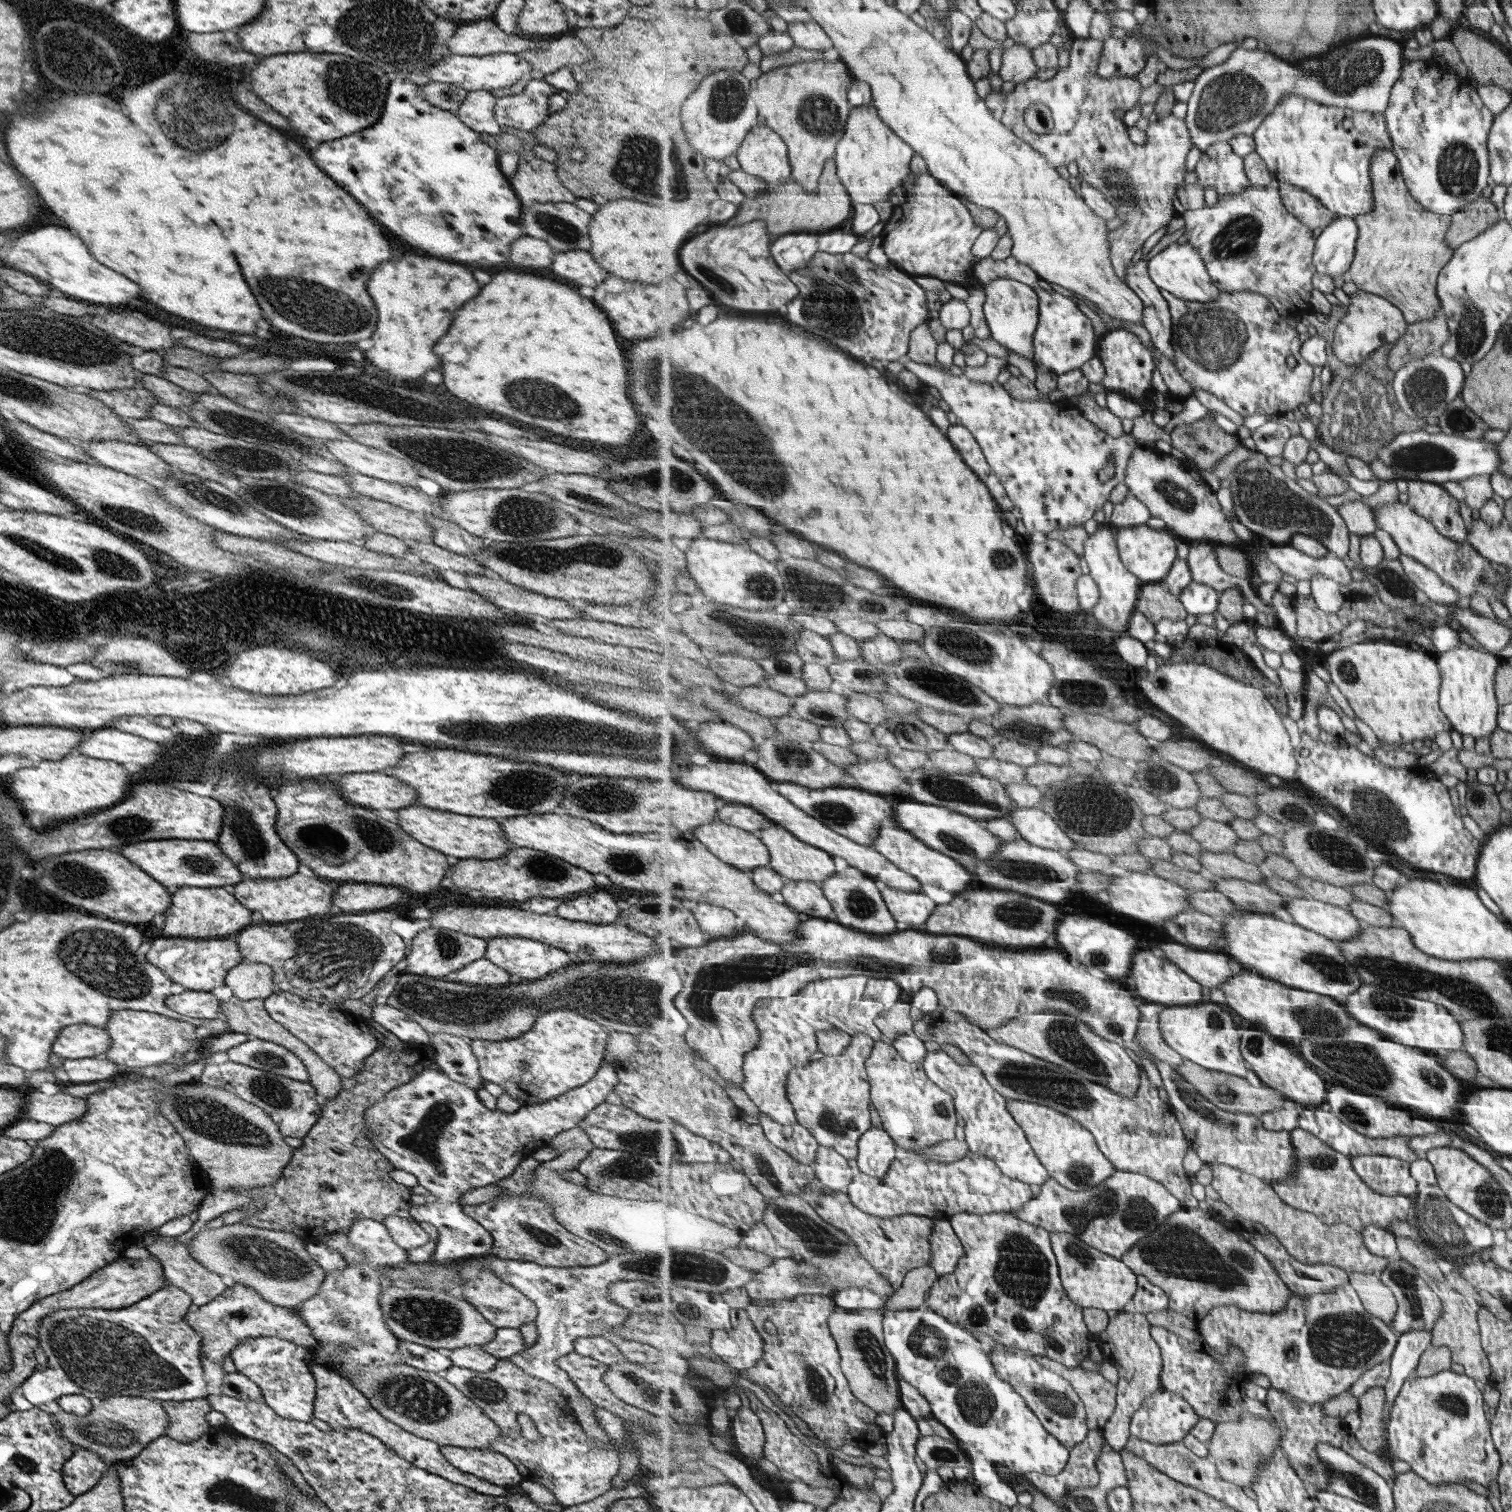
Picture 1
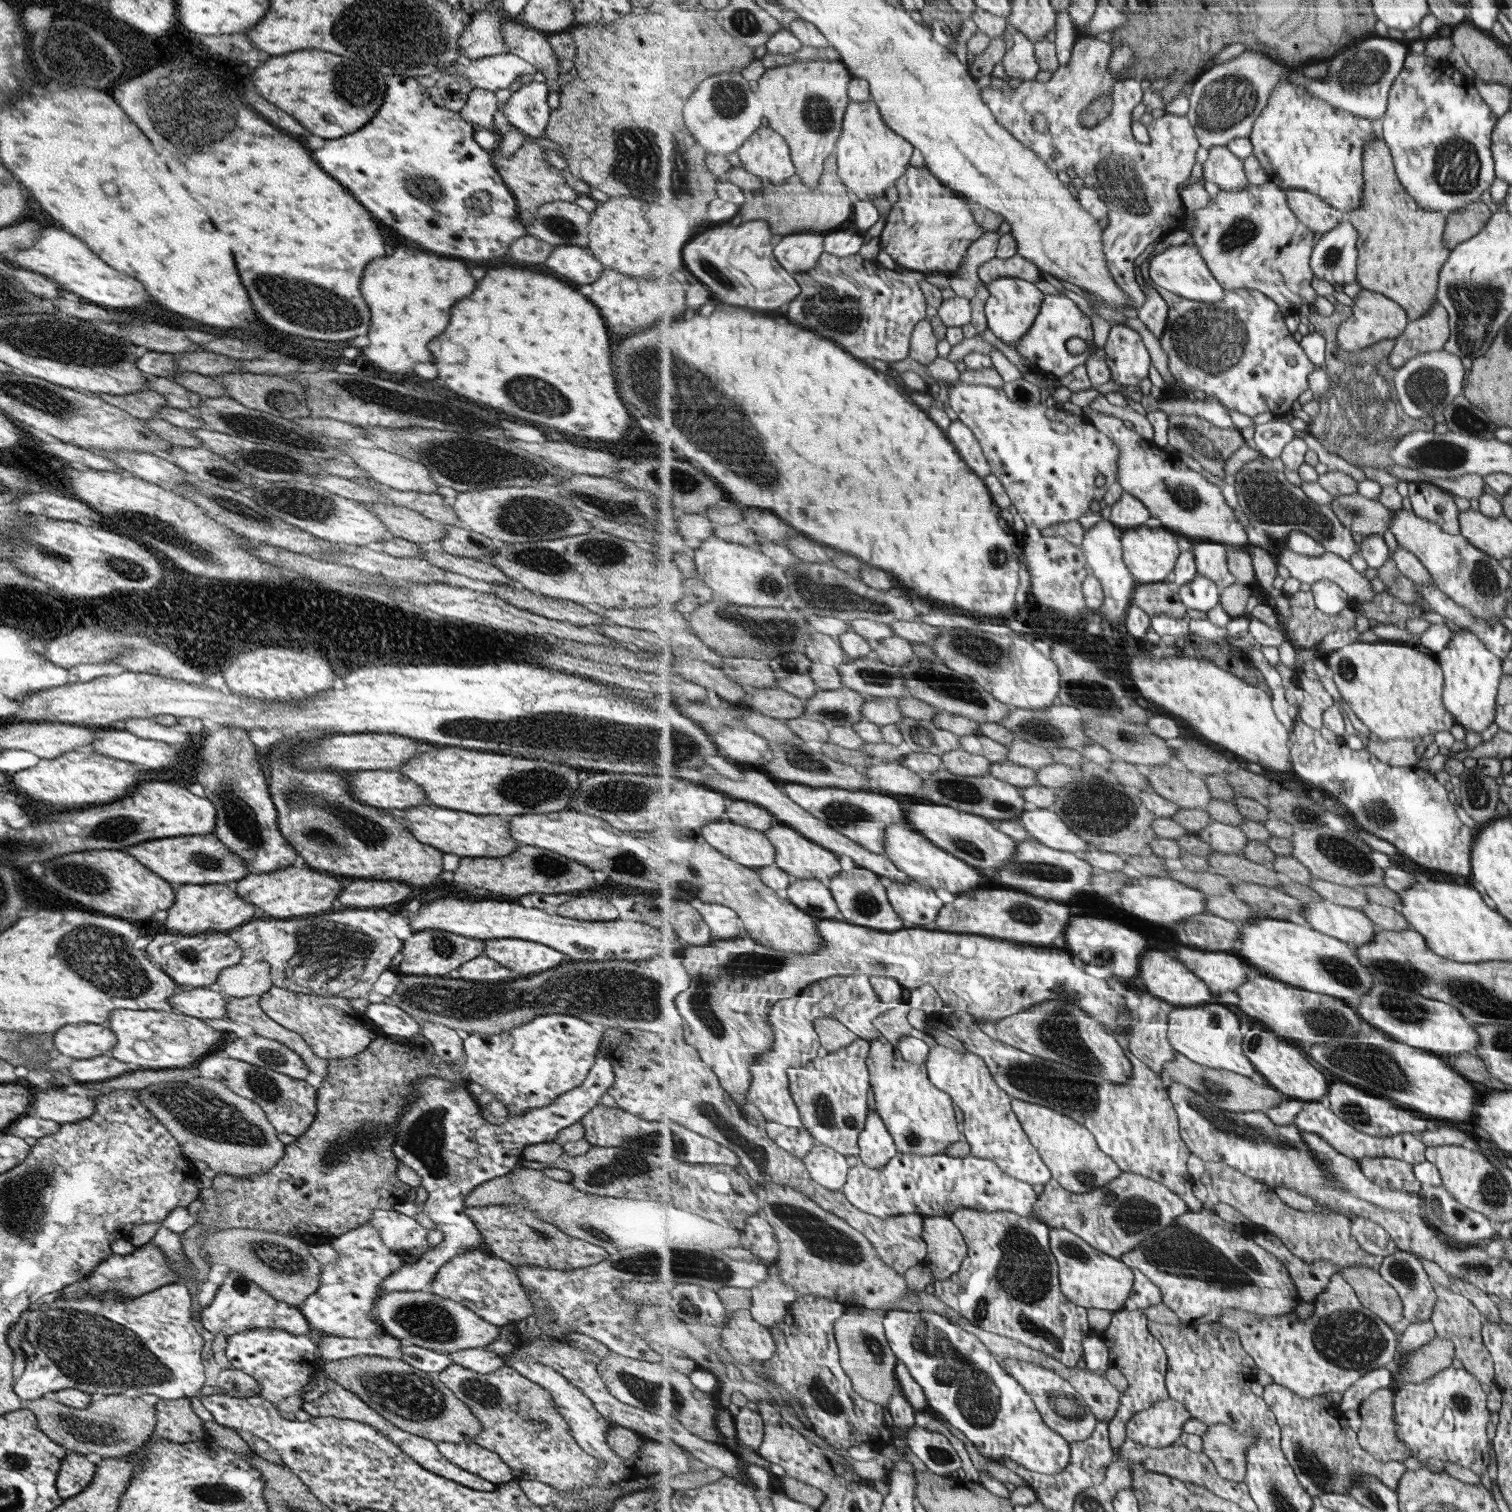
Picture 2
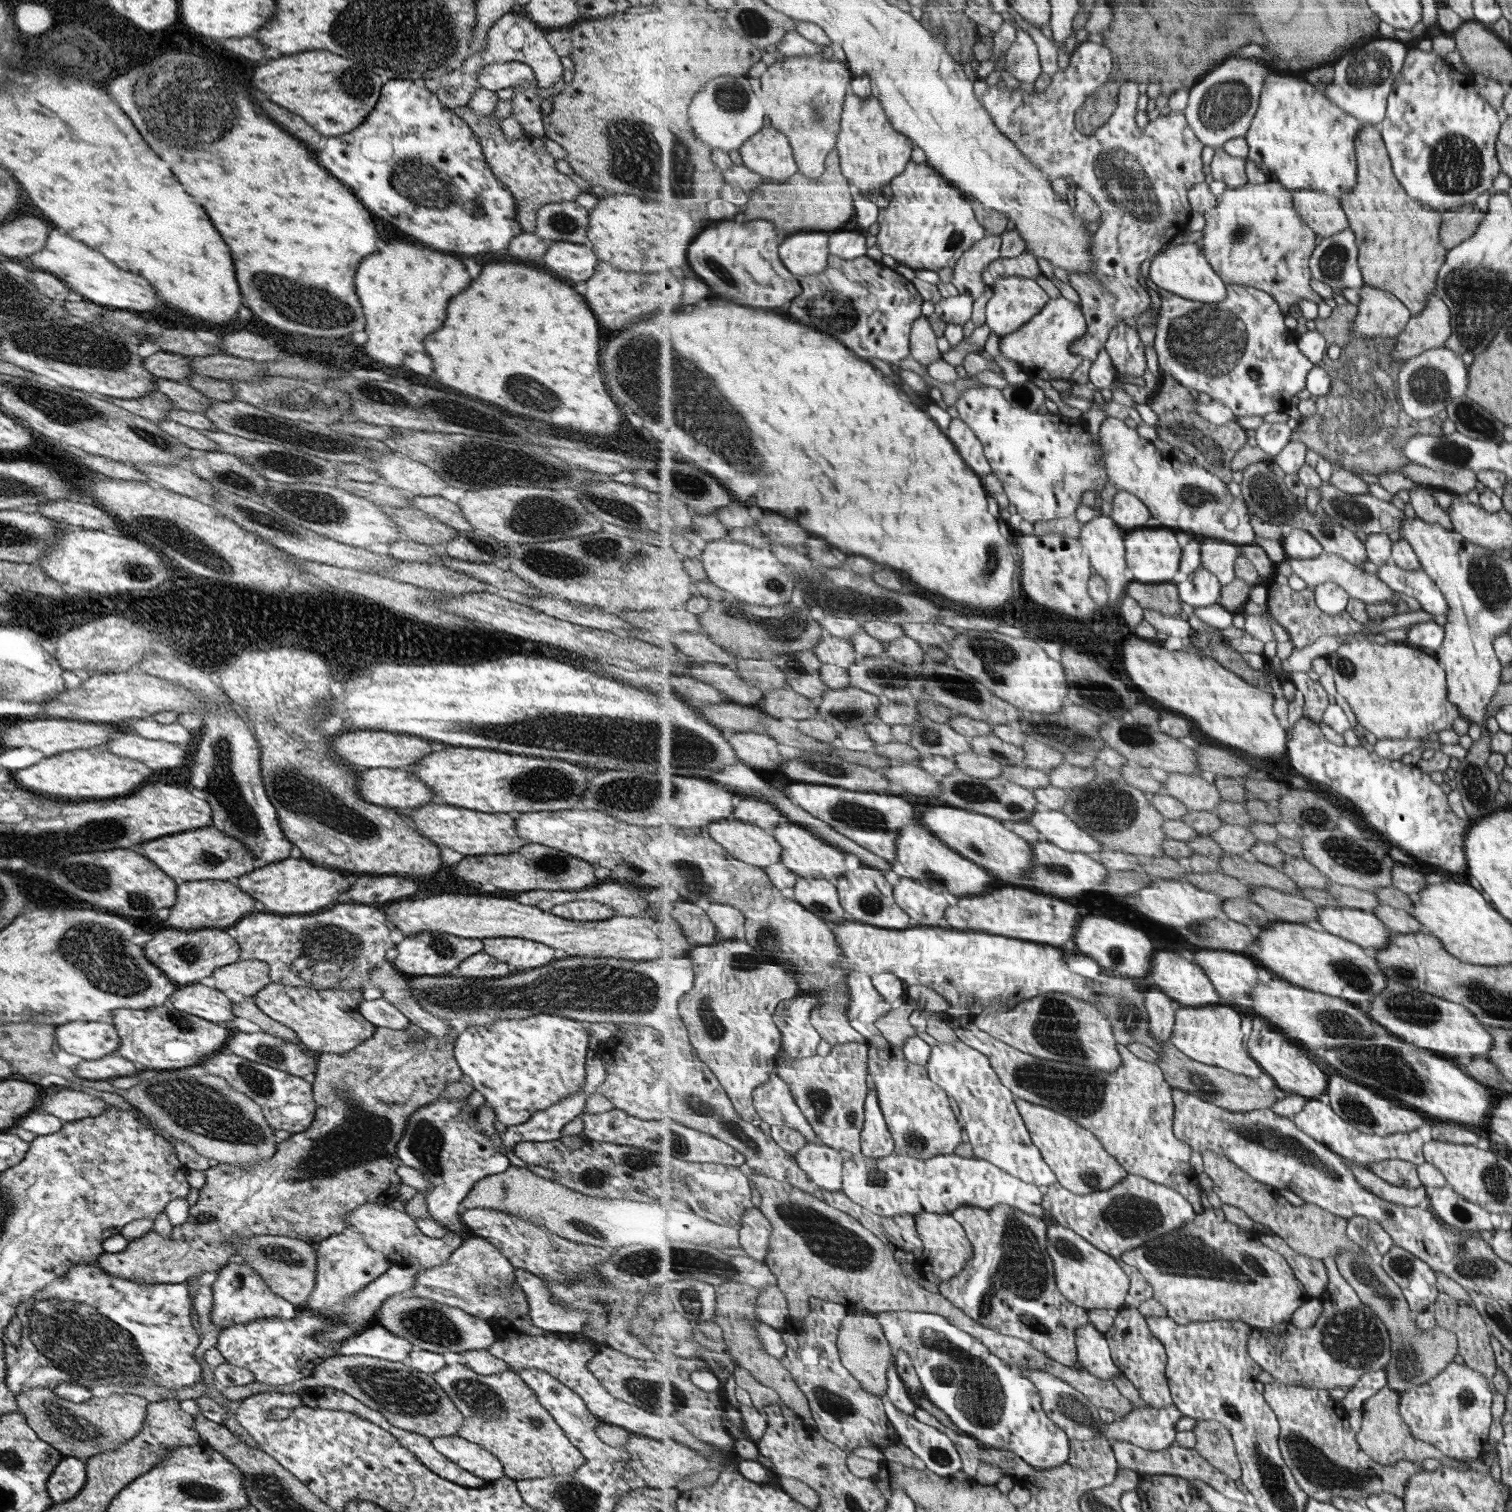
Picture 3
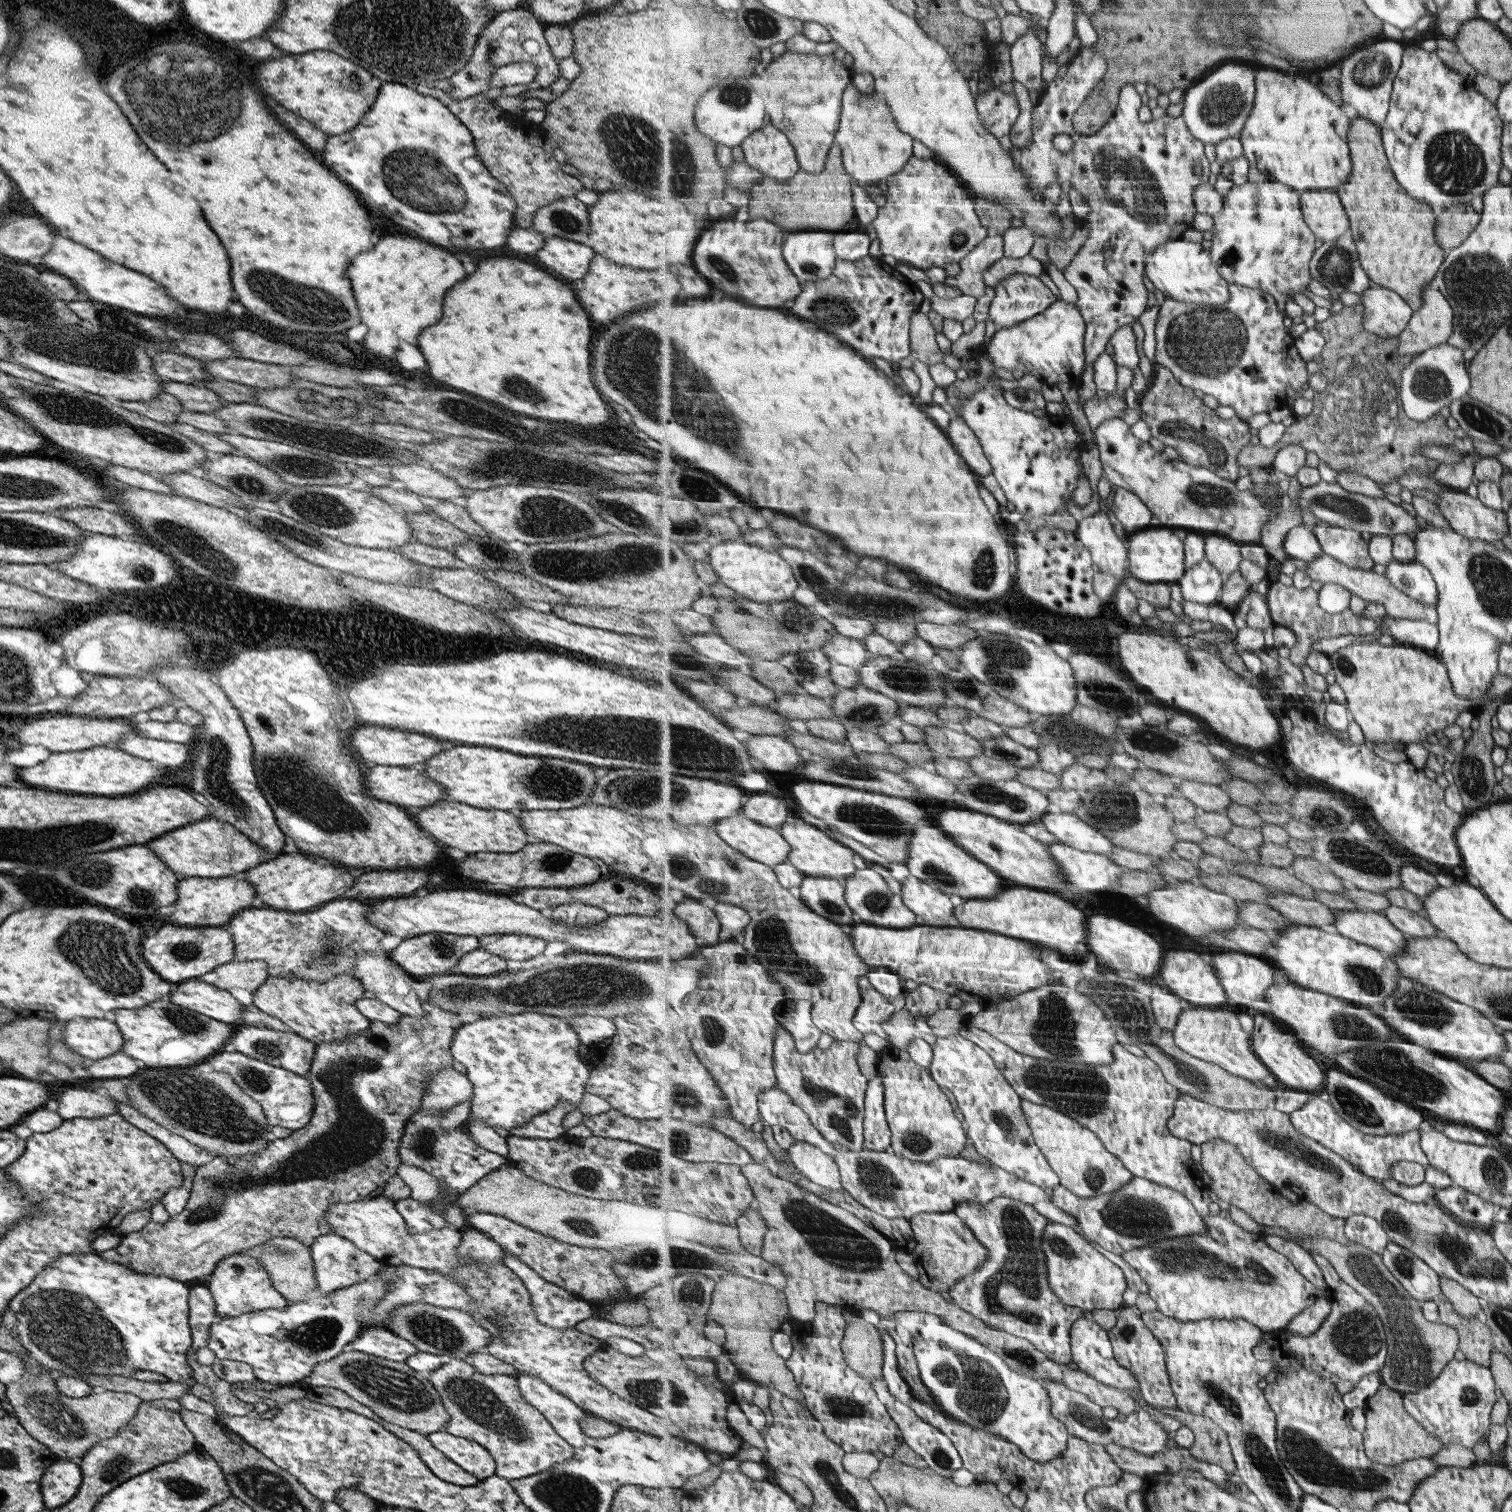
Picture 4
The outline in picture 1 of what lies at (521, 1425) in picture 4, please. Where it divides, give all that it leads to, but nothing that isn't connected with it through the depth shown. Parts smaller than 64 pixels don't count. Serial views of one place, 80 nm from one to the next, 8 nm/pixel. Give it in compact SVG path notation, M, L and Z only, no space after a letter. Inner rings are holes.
M510 1358L497 1360L497 1365L487 1372L477 1372L452 1365L438 1374L452 1384L457 1392L461 1392L473 1401L473 1404L476 1404L481 1412L496 1424L500 1433L494 1441L490 1442L490 1448L506 1456L523 1480L546 1486L555 1497L556 1502L563 1508L593 1500L596 1496L611 1490L609 1482L618 1474L619 1468L616 1451L612 1447L598 1448L588 1440L588 1436L585 1436L585 1433L578 1427L574 1416L565 1406L565 1398L560 1395L558 1388L544 1380L525 1374L520 1368L517 1368L515 1363L511 1362ZM522 1415L527 1416L534 1424L540 1434L540 1439L532 1441L521 1434L519 1417Z

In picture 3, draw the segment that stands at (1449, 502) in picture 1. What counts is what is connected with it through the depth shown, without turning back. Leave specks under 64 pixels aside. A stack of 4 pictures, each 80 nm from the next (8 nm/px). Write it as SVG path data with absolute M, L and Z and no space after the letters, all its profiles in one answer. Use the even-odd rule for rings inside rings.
M1420 485L1409 492L1409 502L1416 516L1429 524L1443 525L1449 531L1454 530L1450 507L1443 508L1431 494L1431 486Z

